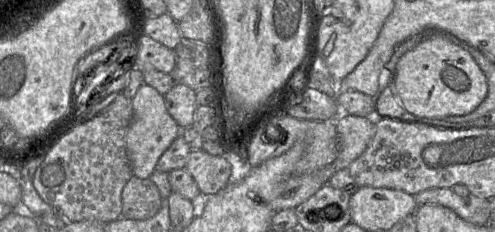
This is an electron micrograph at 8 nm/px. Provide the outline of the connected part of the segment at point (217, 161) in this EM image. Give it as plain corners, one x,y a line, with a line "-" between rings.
191,151
185,168
197,183
201,198
213,196
229,184
231,165
223,156

